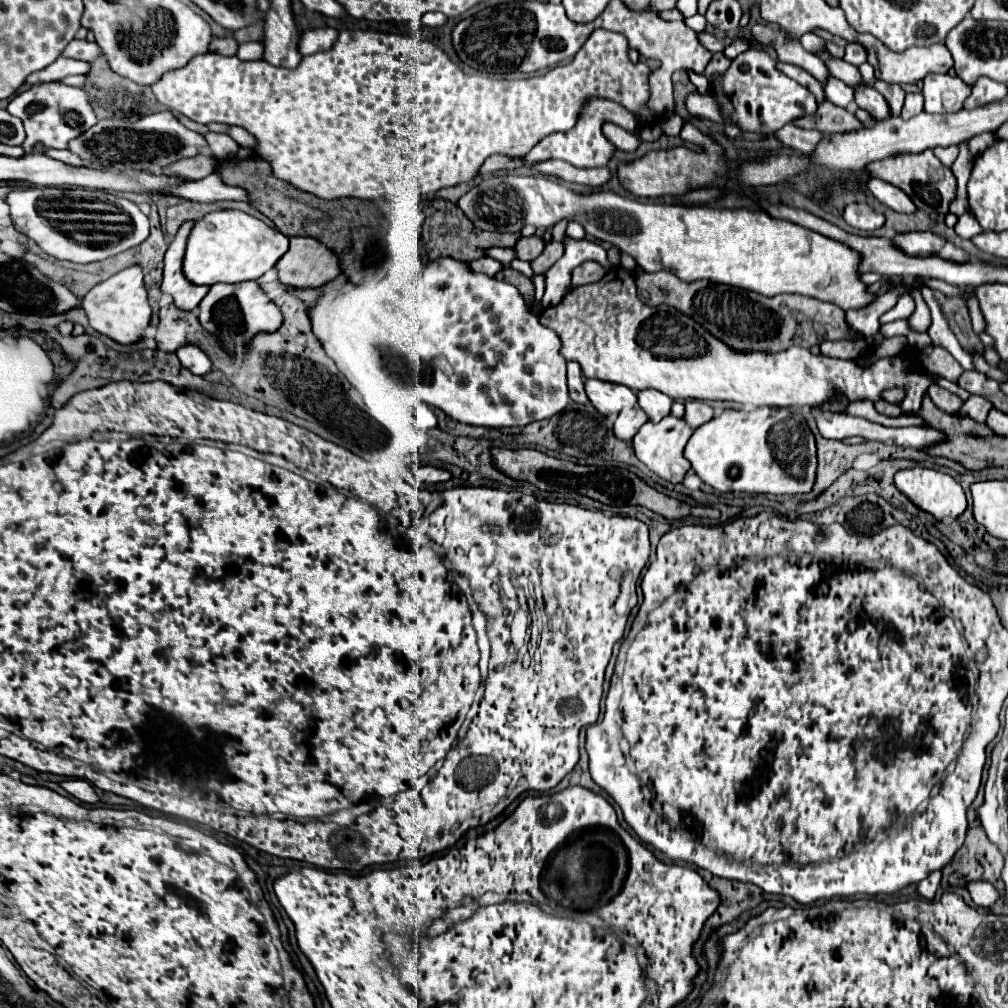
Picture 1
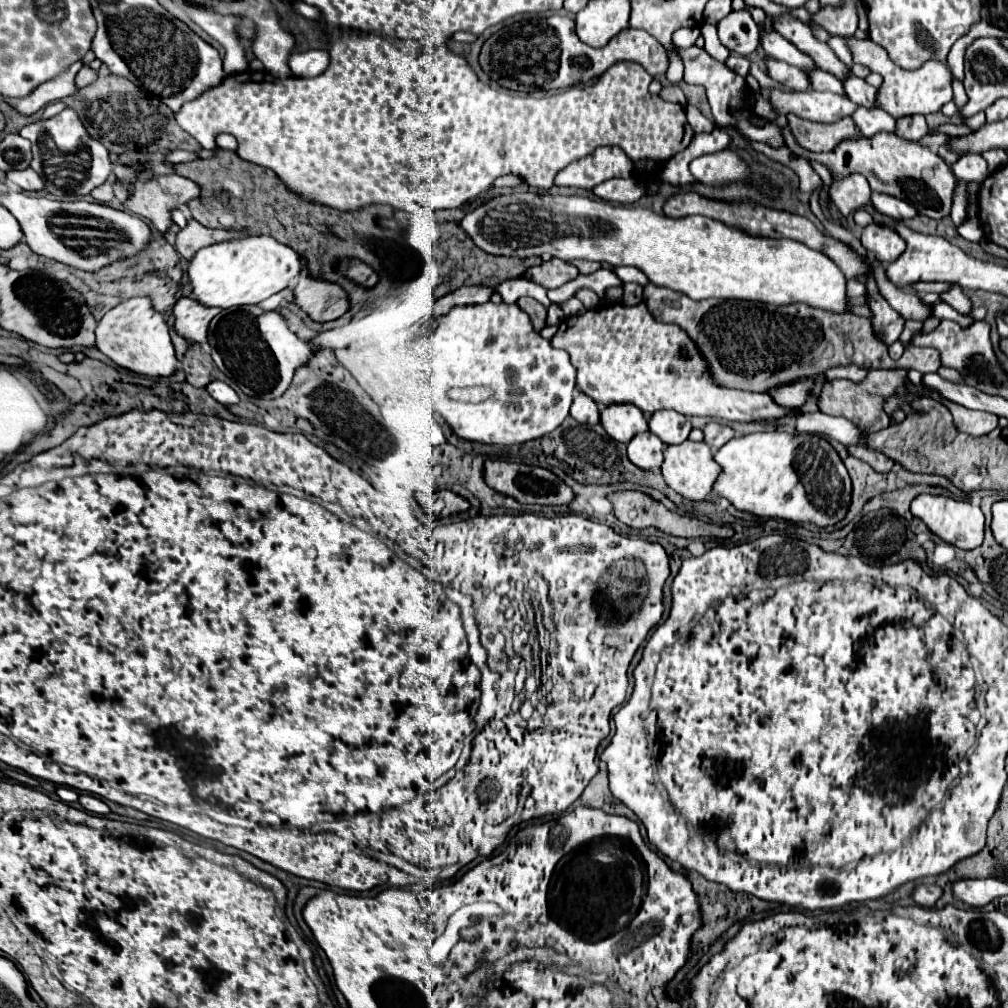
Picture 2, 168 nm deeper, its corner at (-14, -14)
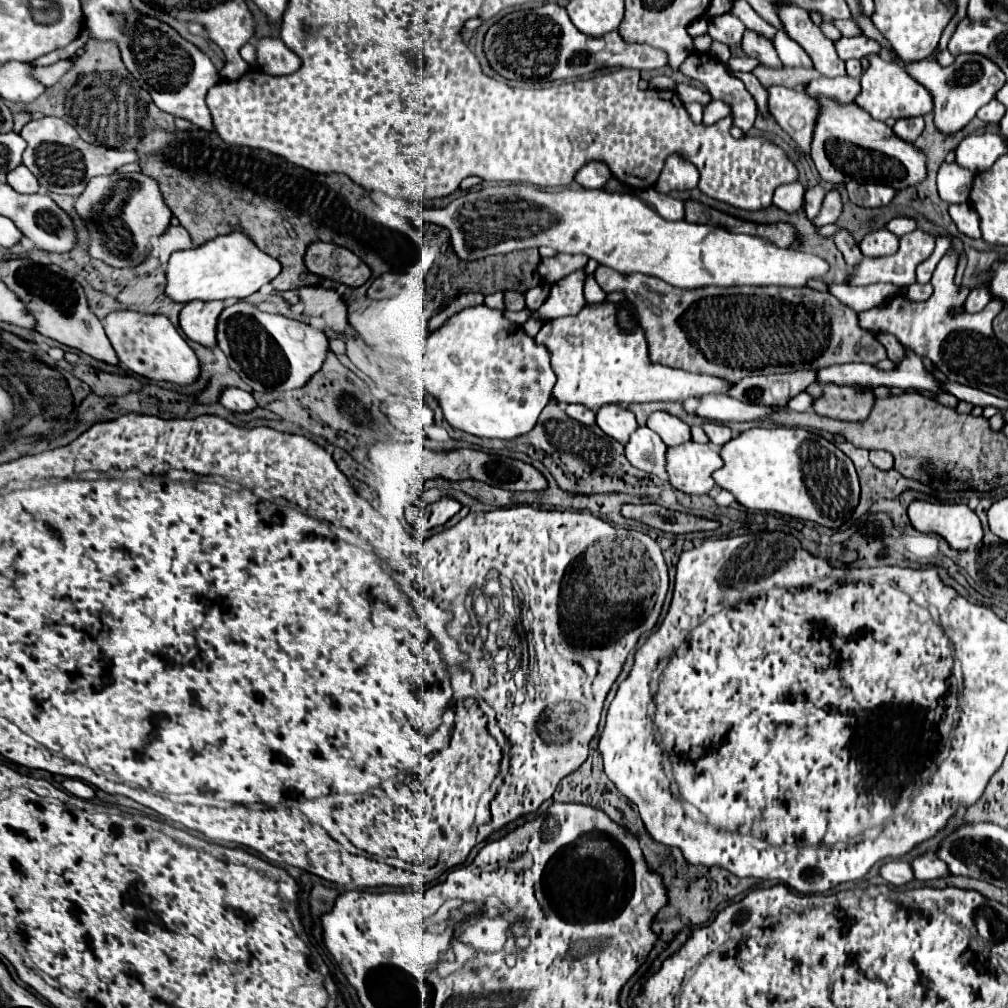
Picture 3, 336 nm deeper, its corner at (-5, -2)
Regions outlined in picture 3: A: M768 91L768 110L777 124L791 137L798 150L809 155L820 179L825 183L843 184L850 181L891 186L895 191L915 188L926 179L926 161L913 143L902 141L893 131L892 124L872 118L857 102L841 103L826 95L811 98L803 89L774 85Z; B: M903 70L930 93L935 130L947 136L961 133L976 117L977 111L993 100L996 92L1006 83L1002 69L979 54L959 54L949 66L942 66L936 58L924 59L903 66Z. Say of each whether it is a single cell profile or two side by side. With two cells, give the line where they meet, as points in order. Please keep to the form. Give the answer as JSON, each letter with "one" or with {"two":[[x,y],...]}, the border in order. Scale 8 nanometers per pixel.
{"A":{"two":[[815,98],[818,110],[813,125],[809,154]]},"B":"one"}

